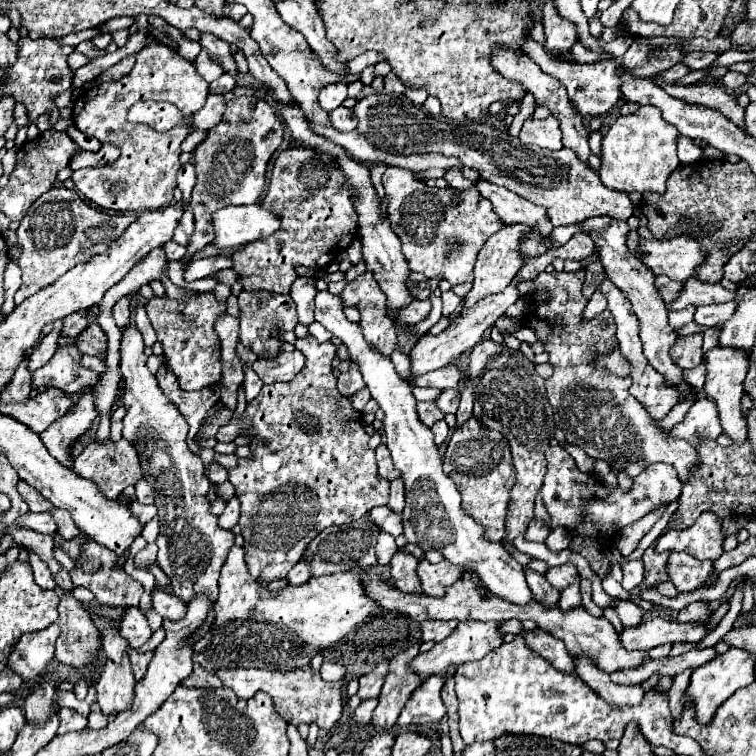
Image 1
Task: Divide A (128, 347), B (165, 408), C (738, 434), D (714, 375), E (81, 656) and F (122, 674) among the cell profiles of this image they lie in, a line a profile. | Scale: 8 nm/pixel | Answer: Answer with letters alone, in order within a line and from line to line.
A B
C D
E
F

